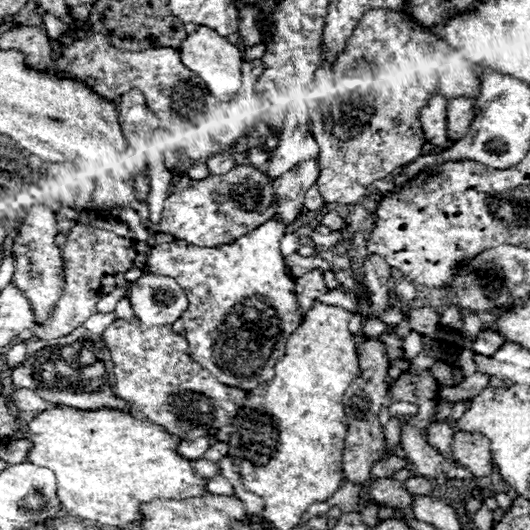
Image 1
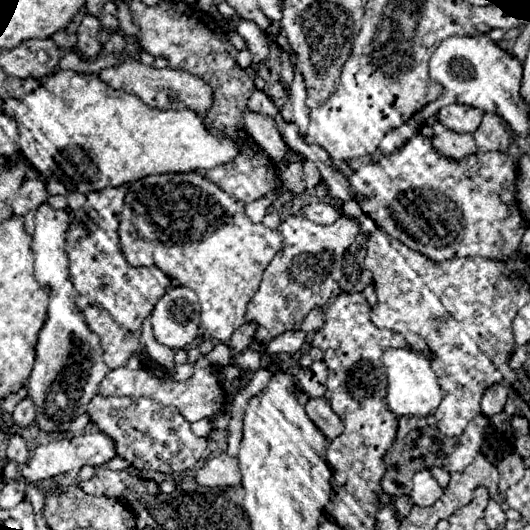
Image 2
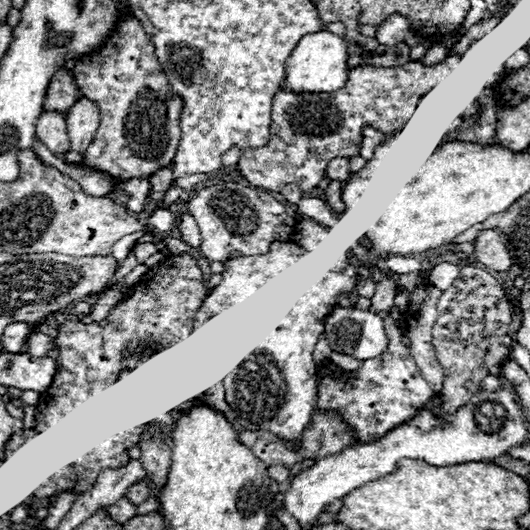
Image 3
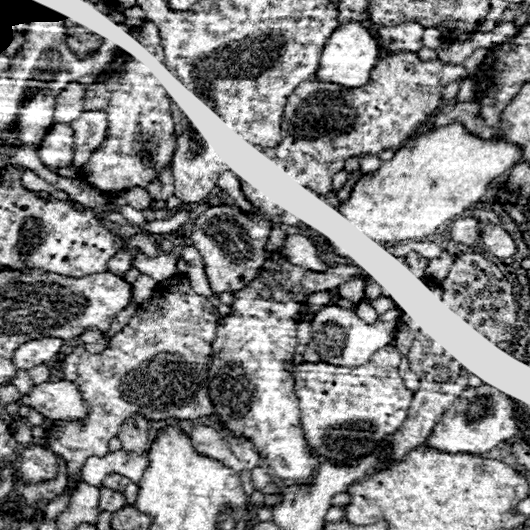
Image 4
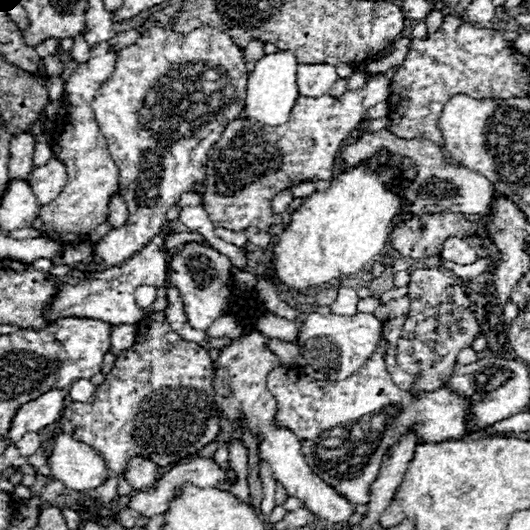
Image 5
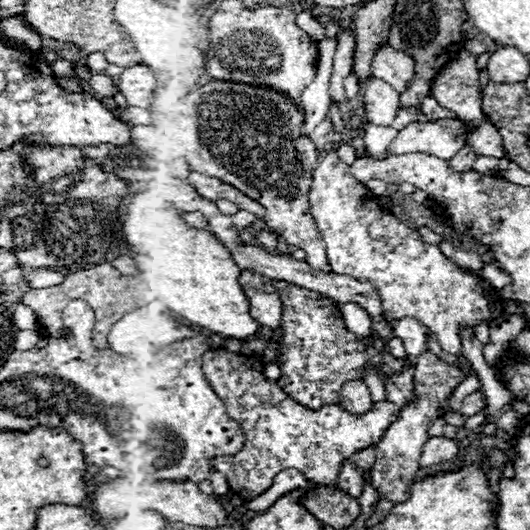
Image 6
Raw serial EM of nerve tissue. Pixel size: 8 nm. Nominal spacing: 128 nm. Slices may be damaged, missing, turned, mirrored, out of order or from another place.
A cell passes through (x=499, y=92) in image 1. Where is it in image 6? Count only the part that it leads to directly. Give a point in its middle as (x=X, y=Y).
(x=456, y=87)

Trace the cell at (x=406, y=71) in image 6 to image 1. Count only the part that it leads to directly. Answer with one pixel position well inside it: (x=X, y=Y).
(x=455, y=80)

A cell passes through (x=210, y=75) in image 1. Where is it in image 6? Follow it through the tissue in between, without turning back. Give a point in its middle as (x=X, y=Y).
(x=156, y=30)

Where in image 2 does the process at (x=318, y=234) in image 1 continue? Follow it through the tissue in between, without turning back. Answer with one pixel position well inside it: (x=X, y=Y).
(x=292, y=180)

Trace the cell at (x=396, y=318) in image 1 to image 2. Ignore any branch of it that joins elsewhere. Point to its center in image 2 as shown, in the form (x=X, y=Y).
(x=260, y=103)

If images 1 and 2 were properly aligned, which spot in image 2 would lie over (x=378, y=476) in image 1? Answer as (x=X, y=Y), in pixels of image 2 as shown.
(x=100, y=45)

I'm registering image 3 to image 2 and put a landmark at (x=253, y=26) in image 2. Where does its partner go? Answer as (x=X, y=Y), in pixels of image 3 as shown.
(x=33, y=350)

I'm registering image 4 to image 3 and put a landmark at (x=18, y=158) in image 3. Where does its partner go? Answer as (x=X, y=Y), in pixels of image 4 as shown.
(x=14, y=174)

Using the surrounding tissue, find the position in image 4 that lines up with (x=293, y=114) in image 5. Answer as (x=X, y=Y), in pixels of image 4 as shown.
(x=370, y=77)

